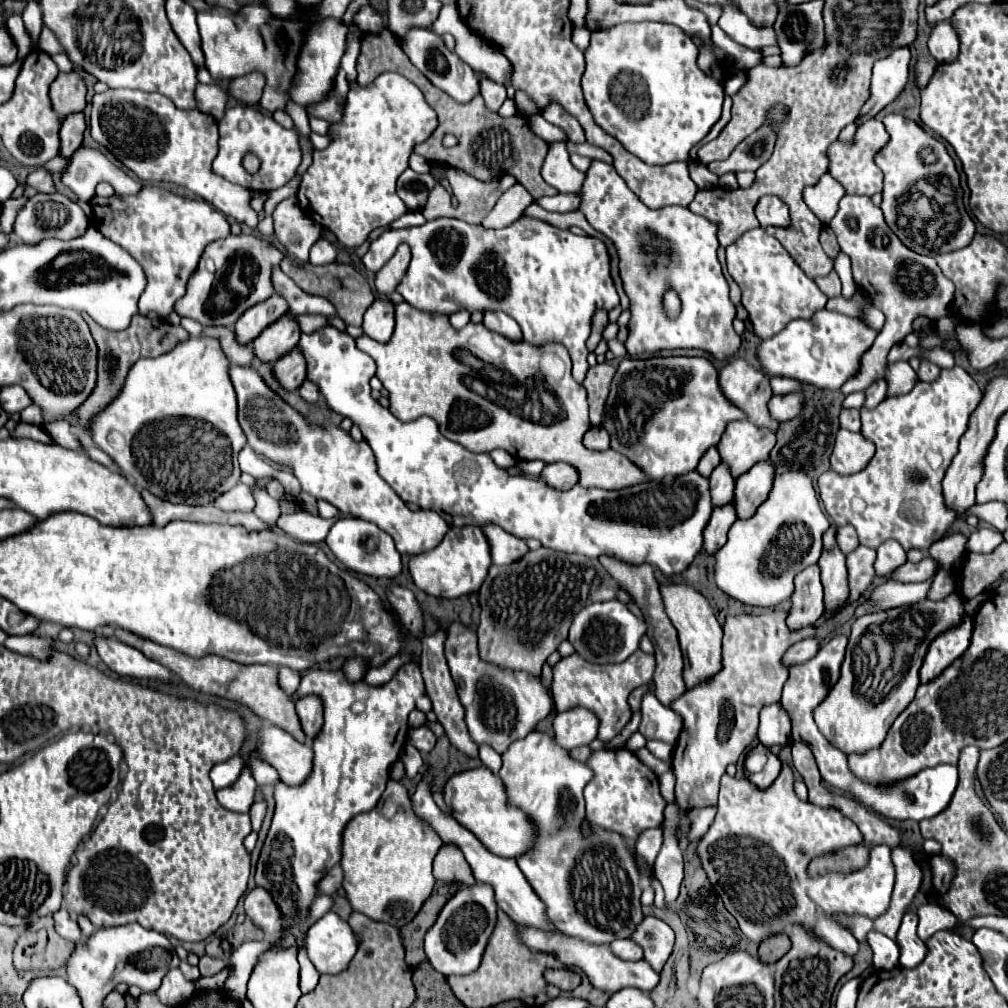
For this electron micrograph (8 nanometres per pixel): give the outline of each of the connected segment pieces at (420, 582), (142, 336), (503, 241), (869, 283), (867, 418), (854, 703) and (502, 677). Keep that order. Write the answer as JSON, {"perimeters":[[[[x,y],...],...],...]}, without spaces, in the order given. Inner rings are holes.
{"perimeters":[[[[451,527],[439,547],[435,547],[427,553],[419,553],[409,561],[409,571],[413,575],[415,585],[429,595],[447,597],[447,599],[461,597],[465,593],[477,593],[489,573],[489,567],[491,567],[491,545],[479,527]]],[[[135,315],[131,325],[123,331],[107,331],[105,327],[97,325],[93,319],[87,321],[91,335],[99,347],[99,355],[97,355],[97,383],[95,389],[91,391],[91,395],[75,409],[77,415],[77,425],[81,431],[87,431],[91,419],[103,411],[123,389],[123,383],[127,379],[129,369],[133,367],[135,361],[143,359],[143,357],[159,357],[161,353],[167,353],[175,347],[175,343],[185,341],[189,337],[189,333],[181,327],[181,325],[171,325],[165,319],[149,319],[145,315]]],[[[523,215],[521,219],[517,219],[515,223],[511,223],[509,227],[503,227],[503,229],[485,229],[485,227],[481,227],[481,225],[471,225],[471,223],[467,223],[467,221],[449,219],[449,217],[437,217],[437,219],[433,219],[433,221],[427,221],[427,223],[421,225],[421,227],[389,229],[389,231],[381,233],[381,235],[371,243],[367,255],[362,257],[361,261],[365,268],[372,272],[377,272],[391,259],[391,255],[395,253],[395,249],[397,249],[401,243],[407,243],[409,249],[411,249],[411,265],[409,265],[409,269],[407,269],[407,273],[405,273],[401,285],[397,287],[397,293],[401,293],[409,305],[413,305],[413,307],[417,307],[417,309],[421,309],[421,311],[435,311],[435,313],[447,313],[447,315],[451,315],[451,313],[455,313],[455,311],[459,311],[459,309],[463,309],[463,307],[469,309],[469,311],[477,311],[477,309],[479,309],[479,311],[489,311],[489,309],[491,309],[491,311],[505,311],[507,315],[511,315],[511,317],[519,323],[525,341],[529,341],[529,343],[533,343],[533,345],[547,343],[547,341],[559,341],[559,343],[563,343],[563,345],[567,347],[571,359],[573,359],[573,377],[575,377],[575,381],[577,381],[577,383],[583,381],[583,377],[585,377],[583,373],[587,373],[587,369],[589,369],[589,365],[587,365],[587,355],[589,355],[589,351],[587,351],[585,341],[589,339],[589,333],[591,333],[591,317],[593,317],[595,311],[599,311],[599,309],[609,311],[609,309],[613,309],[613,307],[619,305],[619,295],[617,295],[617,291],[615,291],[613,277],[611,277],[611,265],[609,265],[611,259],[609,259],[609,251],[607,251],[607,245],[605,245],[603,239],[587,237],[587,235],[581,237],[581,235],[571,233],[569,229],[553,227],[553,225],[545,223],[545,221],[535,219],[535,217],[529,217],[529,215]]],[[[845,195],[829,227],[837,235],[841,251],[845,251],[853,261],[855,283],[865,291],[877,291],[881,295],[883,313],[887,317],[885,327],[877,335],[871,351],[863,355],[859,375],[855,375],[855,379],[849,379],[841,387],[841,391],[849,395],[855,391],[865,391],[875,379],[885,377],[889,349],[901,343],[913,331],[911,323],[917,315],[927,315],[929,319],[935,321],[941,319],[943,315],[949,315],[955,285],[939,271],[939,265],[933,257],[919,255],[901,243],[901,239],[885,223],[881,209],[873,205],[871,197]]],[[[961,367],[955,369],[943,369],[941,377],[933,383],[919,381],[911,393],[887,397],[881,401],[873,411],[861,409],[863,419],[863,435],[871,439],[877,445],[877,451],[873,459],[867,463],[867,467],[855,475],[837,475],[835,471],[825,471],[819,477],[819,495],[827,509],[827,515],[831,523],[835,525],[853,525],[861,545],[867,545],[871,549],[877,549],[887,539],[895,539],[901,543],[905,551],[919,549],[925,555],[929,553],[929,547],[939,541],[947,529],[953,525],[955,515],[943,507],[943,493],[941,493],[941,479],[951,463],[951,459],[959,451],[959,439],[967,431],[967,423],[975,407],[979,405],[983,397],[981,387],[977,381]],[[933,451],[939,455],[943,462],[939,469],[932,469],[927,460],[927,452]]],[[[951,593],[943,601],[923,599],[915,605],[859,617],[851,627],[841,677],[831,687],[827,699],[813,711],[815,721],[829,743],[845,755],[863,755],[881,747],[891,723],[903,707],[911,703],[921,685],[919,669],[931,639],[935,639],[939,631],[947,631],[947,627],[959,623],[959,619],[963,619],[963,605],[957,593]]],[[[459,621],[451,623],[447,629],[445,657],[457,685],[457,695],[465,707],[469,735],[477,745],[485,743],[503,753],[513,741],[523,739],[541,719],[549,715],[553,699],[549,687],[543,685],[541,675],[503,669],[483,661],[477,649],[477,633]]]]}

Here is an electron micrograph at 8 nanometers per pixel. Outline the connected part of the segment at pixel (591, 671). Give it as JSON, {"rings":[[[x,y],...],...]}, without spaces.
{"rings":[[[637,649],[627,661],[609,663],[609,665],[587,663],[579,653],[573,653],[569,657],[561,657],[561,661],[557,665],[553,665],[551,689],[553,689],[555,707],[557,707],[557,711],[569,711],[573,707],[585,707],[585,709],[593,711],[601,721],[599,739],[611,741],[627,725],[625,711],[627,711],[627,721],[633,715],[633,711],[627,703],[629,693],[635,687],[649,683],[653,679],[653,673],[655,673],[655,655],[643,653],[641,649]]]}

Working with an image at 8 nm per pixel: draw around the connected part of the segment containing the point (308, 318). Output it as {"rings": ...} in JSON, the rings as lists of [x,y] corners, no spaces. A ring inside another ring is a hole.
{"rings":[[[298,315],[297,321],[301,327],[301,331],[307,334],[313,333],[324,326],[329,326],[326,318],[321,315]]]}

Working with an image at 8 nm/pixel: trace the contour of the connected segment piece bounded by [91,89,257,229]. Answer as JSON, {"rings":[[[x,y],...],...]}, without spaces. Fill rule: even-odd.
{"rings":[[[109,89],[93,97],[91,137],[107,147],[141,181],[167,181],[203,197],[217,211],[233,217],[251,229],[257,227],[257,213],[251,209],[251,191],[229,183],[211,171],[217,147],[217,121],[201,111],[177,109],[171,99],[159,93],[135,89]]]}

